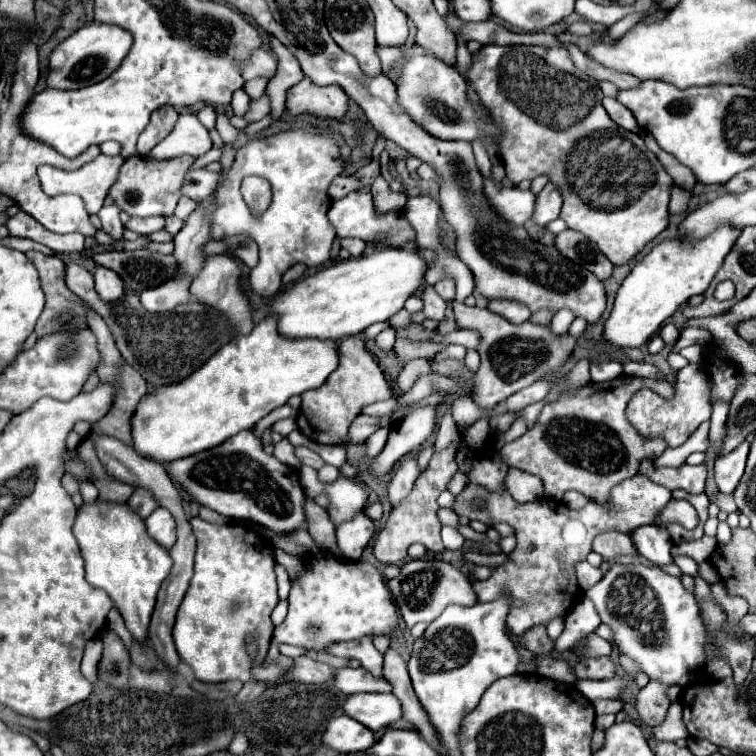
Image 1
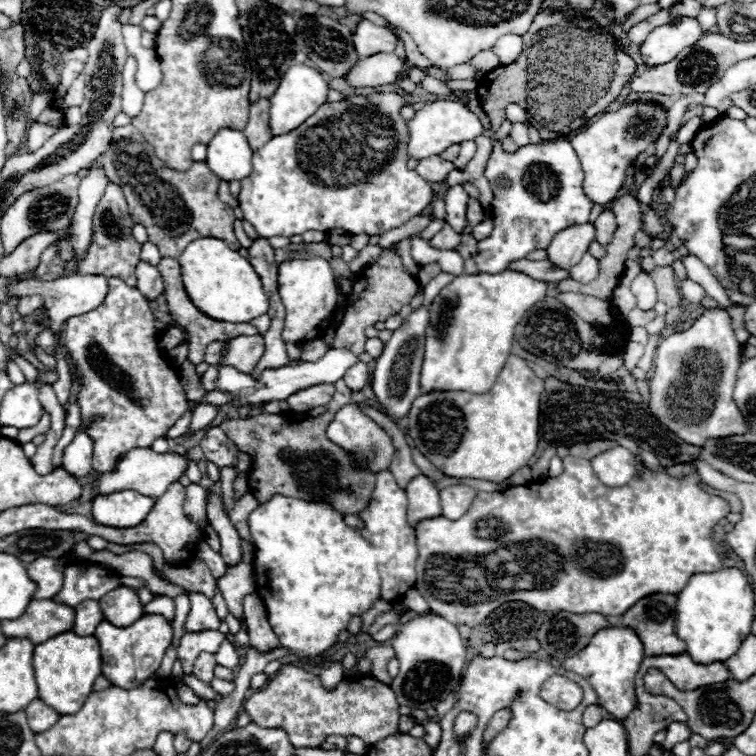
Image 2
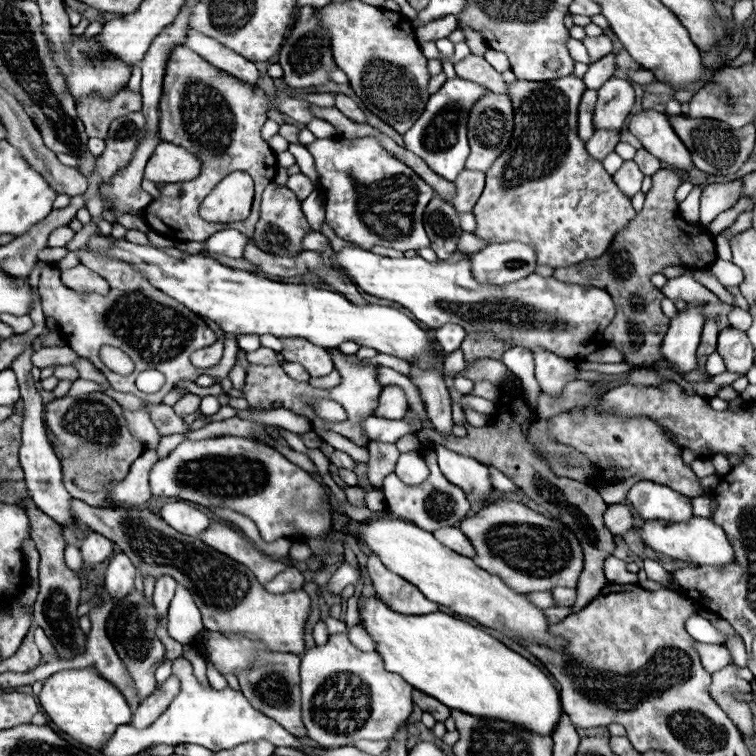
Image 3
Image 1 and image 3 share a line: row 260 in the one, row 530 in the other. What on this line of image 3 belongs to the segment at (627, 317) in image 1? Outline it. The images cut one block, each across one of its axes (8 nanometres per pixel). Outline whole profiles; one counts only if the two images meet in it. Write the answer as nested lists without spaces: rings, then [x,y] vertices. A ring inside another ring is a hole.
[[[692,516],[688,522],[664,522],[664,520],[646,520],[640,528],[640,538],[648,548],[670,556],[674,560],[690,562],[694,566],[726,566],[734,558],[734,550],[720,526],[710,518]]]

